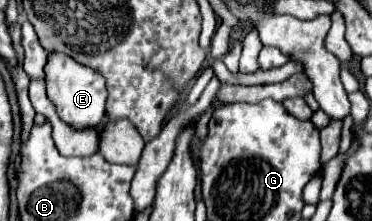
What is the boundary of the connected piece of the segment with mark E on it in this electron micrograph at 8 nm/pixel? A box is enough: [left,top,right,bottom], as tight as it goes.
[45,53,107,129]

